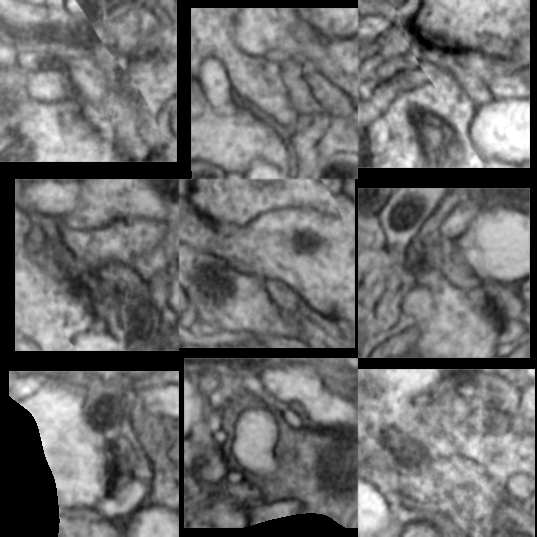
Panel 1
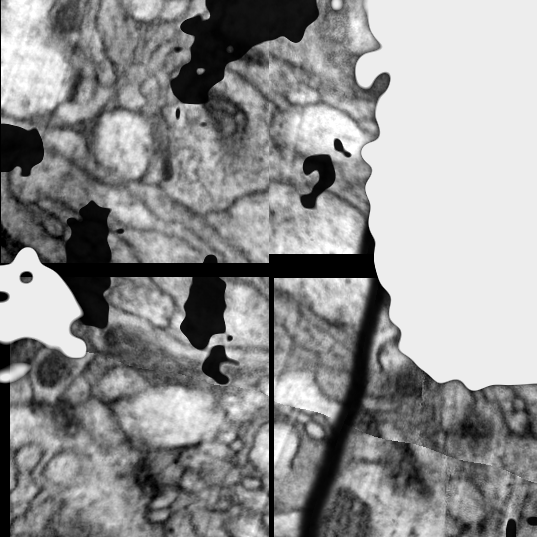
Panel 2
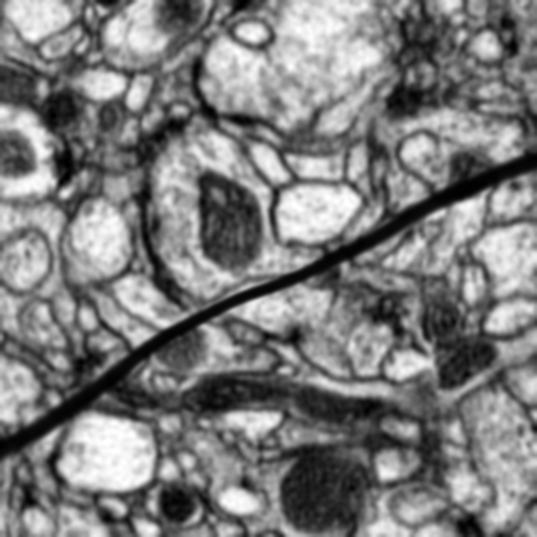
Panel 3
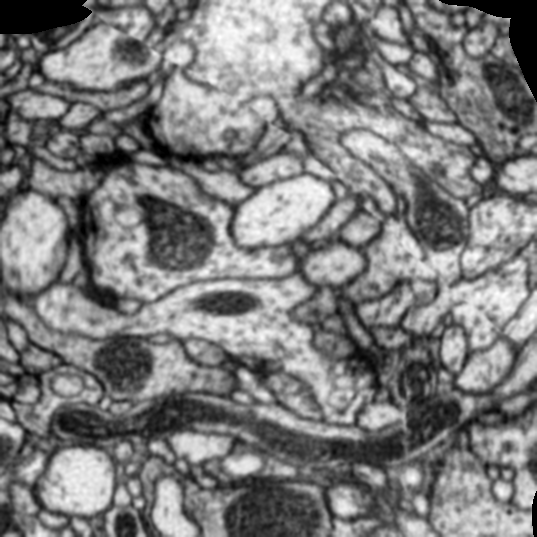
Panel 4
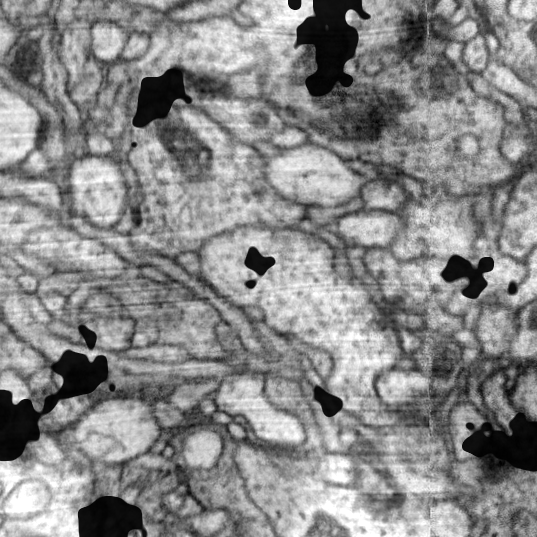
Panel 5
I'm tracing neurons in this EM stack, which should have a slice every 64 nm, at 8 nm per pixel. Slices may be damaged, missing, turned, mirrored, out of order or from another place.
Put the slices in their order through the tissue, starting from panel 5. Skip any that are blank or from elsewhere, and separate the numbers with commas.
5, 2, 1, 4, 3

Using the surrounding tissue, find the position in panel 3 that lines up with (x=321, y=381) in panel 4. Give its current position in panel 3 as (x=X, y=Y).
(x=346, y=335)

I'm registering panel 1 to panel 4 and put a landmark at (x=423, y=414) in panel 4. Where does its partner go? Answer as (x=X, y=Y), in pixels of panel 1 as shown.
(x=142, y=345)

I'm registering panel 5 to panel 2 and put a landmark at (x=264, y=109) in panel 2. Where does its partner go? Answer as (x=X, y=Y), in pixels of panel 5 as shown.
(x=231, y=146)

